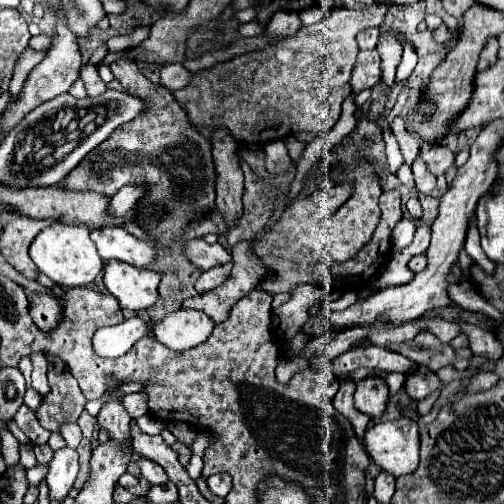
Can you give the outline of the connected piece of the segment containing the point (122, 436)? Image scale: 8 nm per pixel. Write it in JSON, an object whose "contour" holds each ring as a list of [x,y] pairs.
{"contour":[[[118,400],[108,402],[98,414],[98,426],[108,432],[108,440],[118,442],[122,448],[128,448],[130,442],[130,420]]]}

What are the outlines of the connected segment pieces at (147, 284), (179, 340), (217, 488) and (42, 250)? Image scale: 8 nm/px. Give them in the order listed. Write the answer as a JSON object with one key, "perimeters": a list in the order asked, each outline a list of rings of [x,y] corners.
{"perimeters":[[[[108,260],[104,268],[104,286],[118,300],[124,312],[142,312],[158,302],[160,274],[136,268],[126,262]]],[[[178,308],[170,312],[164,320],[154,324],[154,336],[170,350],[194,348],[212,334],[214,322],[200,310]]],[[[214,474],[206,482],[208,482],[208,488],[220,498],[226,498],[226,494],[232,490],[232,478],[228,474]]],[[[56,222],[46,226],[30,244],[30,258],[34,260],[40,272],[44,272],[48,278],[52,278],[56,284],[64,288],[88,286],[104,268],[104,262],[90,240],[90,230],[86,230],[86,226],[82,224]]]]}

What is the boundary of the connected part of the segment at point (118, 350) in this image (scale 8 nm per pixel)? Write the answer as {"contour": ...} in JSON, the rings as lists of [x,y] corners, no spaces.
{"contour":[[[134,316],[134,318],[120,322],[118,326],[100,328],[94,334],[92,344],[94,344],[94,352],[98,356],[118,358],[118,356],[126,354],[144,336],[146,336],[146,324],[142,322],[142,318]]]}

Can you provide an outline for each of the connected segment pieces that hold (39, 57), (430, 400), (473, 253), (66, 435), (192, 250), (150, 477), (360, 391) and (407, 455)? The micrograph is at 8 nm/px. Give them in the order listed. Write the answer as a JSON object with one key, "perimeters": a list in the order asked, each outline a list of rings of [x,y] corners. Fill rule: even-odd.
{"perimeters":[[[[32,48],[24,50],[24,54],[18,58],[16,62],[16,68],[14,68],[14,76],[12,76],[12,82],[10,82],[10,94],[12,94],[12,100],[18,96],[18,92],[22,90],[22,84],[26,80],[26,76],[30,74],[30,70],[40,64],[44,60],[44,52],[34,52]]],[[[445,384],[440,387],[440,390],[437,390],[436,392],[434,392],[434,394],[431,394],[428,398],[426,398],[423,401],[418,402],[419,405],[417,405],[417,410],[420,413],[419,417],[423,417],[430,412],[432,408],[432,404],[434,404],[434,402],[437,400],[444,386]]],[[[470,222],[470,230],[466,232],[466,252],[472,260],[476,260],[486,272],[492,272],[494,270],[494,262],[490,262],[486,256],[484,256],[484,250],[480,248],[480,234],[478,234],[478,226],[476,222]]],[[[68,422],[68,424],[62,424],[60,426],[60,436],[66,440],[66,444],[70,448],[76,448],[80,444],[80,438],[82,438],[82,432],[80,432],[80,426],[76,422]]],[[[190,240],[186,244],[186,256],[200,270],[210,270],[214,266],[222,266],[222,264],[230,264],[232,262],[232,254],[222,244],[210,246],[204,240]]],[[[140,458],[140,470],[142,470],[142,476],[150,482],[150,484],[164,484],[168,480],[166,472],[162,470],[162,466],[158,466],[156,462],[150,462],[148,458]]],[[[366,378],[366,380],[358,382],[356,392],[354,392],[354,402],[362,414],[366,414],[370,418],[380,418],[388,404],[386,382],[380,378]]],[[[414,418],[378,422],[364,434],[370,458],[392,476],[410,474],[418,468],[420,434]]]]}

